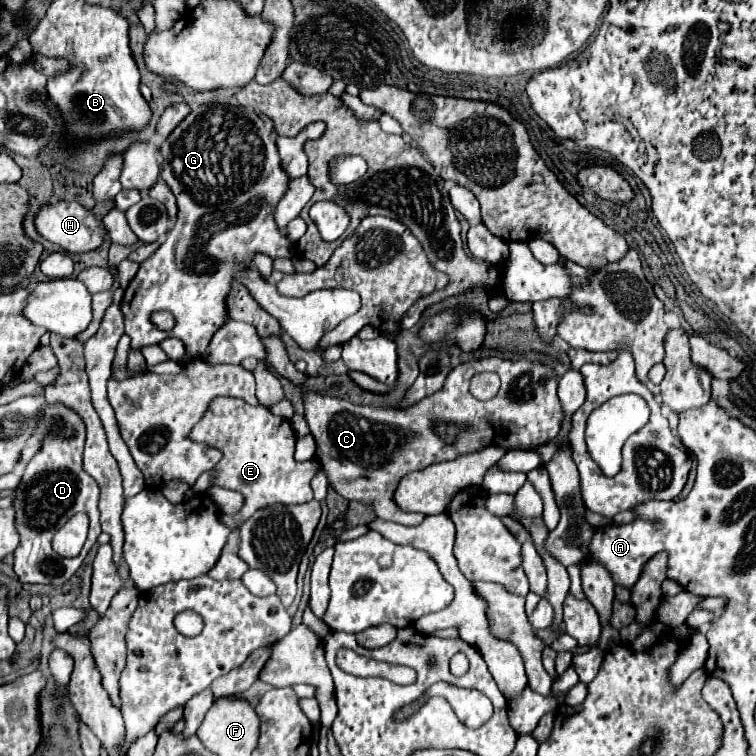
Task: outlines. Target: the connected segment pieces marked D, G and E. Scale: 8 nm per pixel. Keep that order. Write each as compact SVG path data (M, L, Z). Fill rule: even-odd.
M46 407L42 419L50 431L44 437L42 451L32 457L28 463L20 487L14 491L14 509L16 509L16 527L20 533L20 545L14 551L14 573L22 583L42 583L42 585L64 585L82 565L90 547L96 543L100 529L100 511L98 495L100 487L94 477L90 477L82 467L82 449L84 449L84 427L80 417L62 407ZM78 511L84 511L90 517L88 541L82 553L74 559L60 559L52 549L54 533Z
M220 103L198 105L162 141L160 155L164 159L160 179L164 179L176 195L178 221L160 249L140 263L136 277L130 281L122 297L120 309L126 317L126 335L130 337L132 349L158 345L166 337L176 337L184 341L186 353L198 359L206 353L214 333L230 319L226 301L232 291L232 283L236 283L236 273L252 267L256 253L264 253L270 259L296 255L296 243L290 241L274 221L274 209L288 191L290 177L280 165L272 131L248 107ZM160 309L166 309L176 317L176 327L168 333L150 323L150 313Z
M220 397L212 401L208 413L192 429L192 439L222 449L224 457L216 465L214 485L236 489L244 495L244 507L238 513L238 523L250 517L256 509L270 503L304 503L312 499L310 481L316 469L322 469L318 459L298 463L294 459L296 435L290 423L264 407L252 407L240 399Z

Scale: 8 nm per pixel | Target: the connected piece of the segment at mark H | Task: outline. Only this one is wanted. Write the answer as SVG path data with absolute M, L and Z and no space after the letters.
M56 201L50 205L44 205L36 217L36 229L42 237L46 237L48 241L60 245L64 251L68 253L86 253L86 251L94 251L98 249L104 241L106 241L106 229L104 223L100 219L96 219L96 215L82 207L80 203L72 201L66 205L66 201Z

